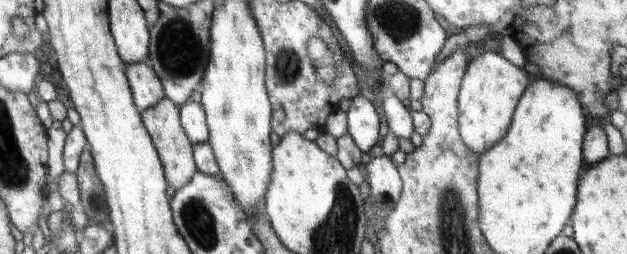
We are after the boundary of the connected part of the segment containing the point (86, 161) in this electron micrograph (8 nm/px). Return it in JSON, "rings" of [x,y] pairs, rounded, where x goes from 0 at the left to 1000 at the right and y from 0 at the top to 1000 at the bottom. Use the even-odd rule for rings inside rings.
{"rings":[[[140,567],[126,618],[126,654],[120,685],[131,776],[132,835],[142,854],[144,886],[169,886],[175,866],[174,815],[163,780],[163,728],[156,713],[145,579]]]}

